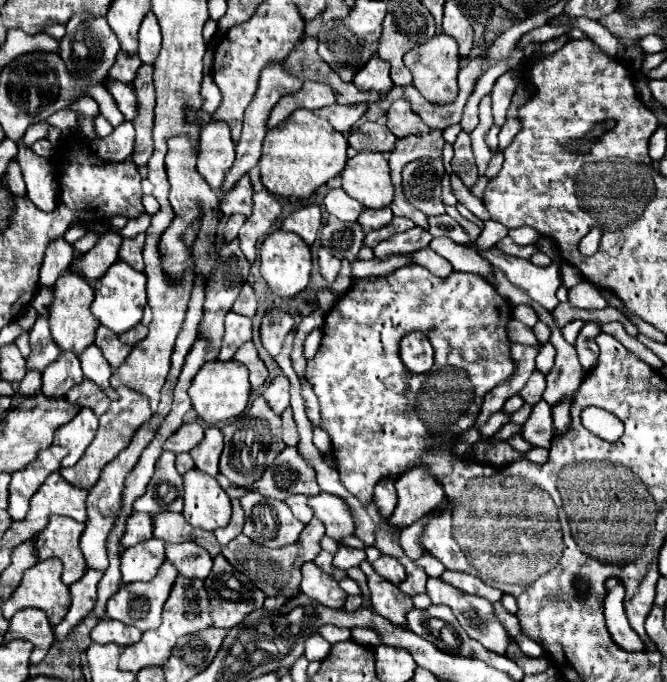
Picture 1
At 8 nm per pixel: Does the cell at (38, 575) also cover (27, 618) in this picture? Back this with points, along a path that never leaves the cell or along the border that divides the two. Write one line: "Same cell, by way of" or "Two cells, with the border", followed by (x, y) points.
Two cells, with the border (9, 621), (20, 610), (26, 608), (37, 608), (44, 610), (46, 612), (47, 618), (49, 618), (49, 622), (54, 627)

